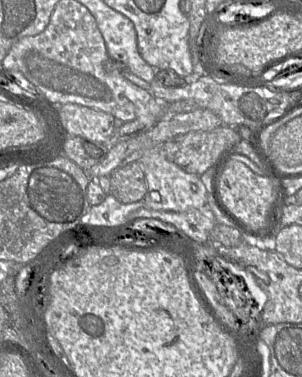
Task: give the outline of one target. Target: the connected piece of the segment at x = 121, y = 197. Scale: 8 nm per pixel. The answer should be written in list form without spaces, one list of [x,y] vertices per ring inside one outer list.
[[[140,161],[115,169],[109,176],[111,194],[122,203],[144,199],[147,183]]]

